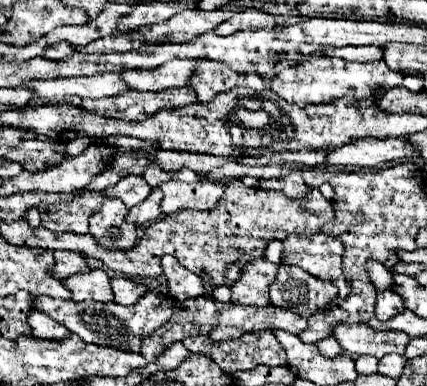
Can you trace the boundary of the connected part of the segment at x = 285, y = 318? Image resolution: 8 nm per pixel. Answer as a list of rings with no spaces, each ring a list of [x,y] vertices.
[[[231,306],[221,310],[217,326],[211,330],[213,340],[241,338],[245,332],[285,330],[299,334],[307,328],[307,320],[279,306]]]

